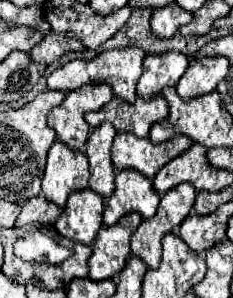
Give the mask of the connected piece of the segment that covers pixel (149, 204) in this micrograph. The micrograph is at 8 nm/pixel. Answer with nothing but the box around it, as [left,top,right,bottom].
[104,171,160,225]

